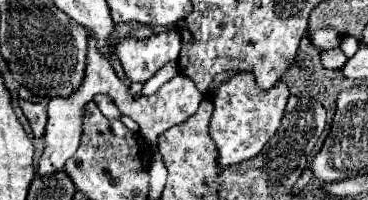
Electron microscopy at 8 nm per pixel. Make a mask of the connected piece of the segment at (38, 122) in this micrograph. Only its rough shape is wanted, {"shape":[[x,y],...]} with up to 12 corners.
{"shape":[[43,102],[19,104],[33,128],[41,138],[47,126],[47,106]]}

